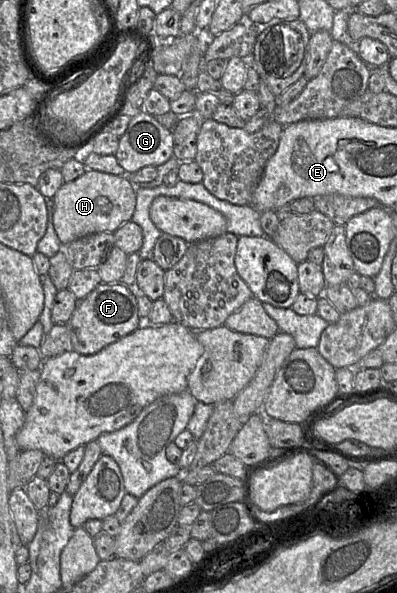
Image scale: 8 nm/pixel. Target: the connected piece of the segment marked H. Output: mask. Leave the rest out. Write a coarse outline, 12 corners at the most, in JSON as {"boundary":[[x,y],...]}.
{"boundary":[[91,169],[53,197],[62,245],[131,221],[136,186]]}

